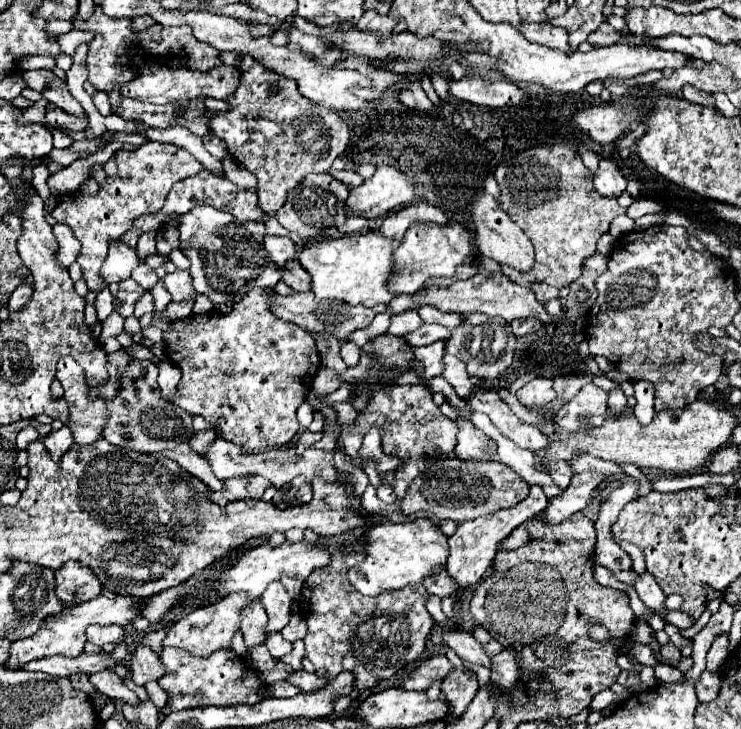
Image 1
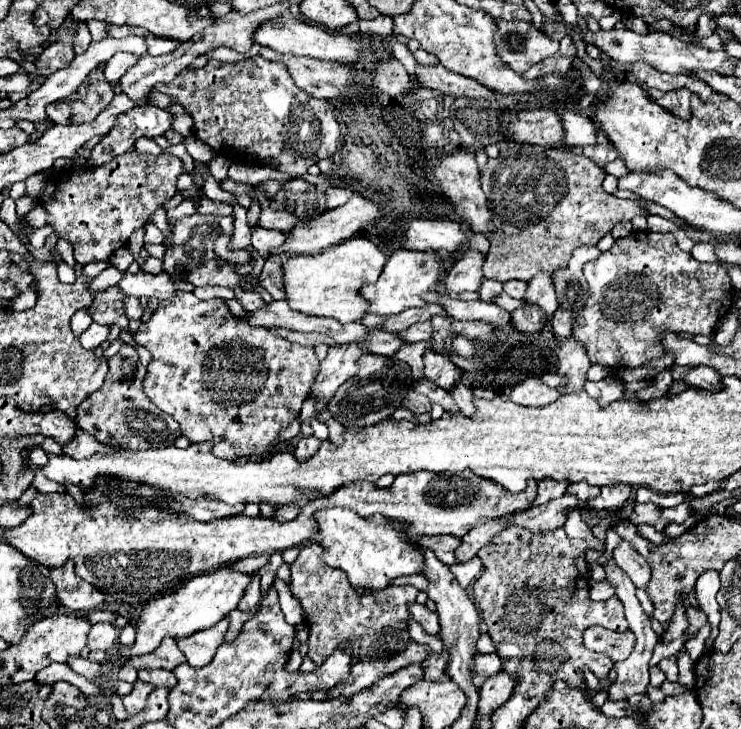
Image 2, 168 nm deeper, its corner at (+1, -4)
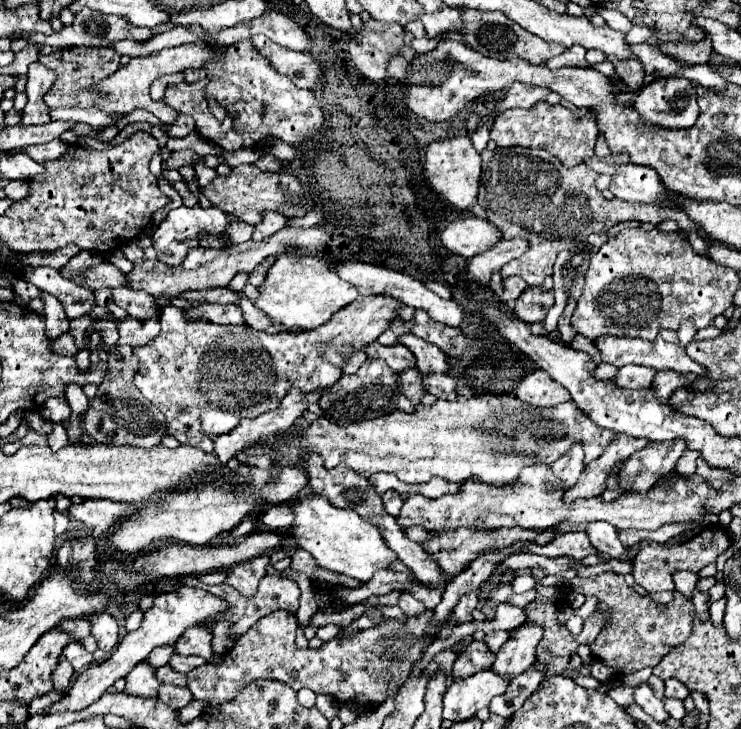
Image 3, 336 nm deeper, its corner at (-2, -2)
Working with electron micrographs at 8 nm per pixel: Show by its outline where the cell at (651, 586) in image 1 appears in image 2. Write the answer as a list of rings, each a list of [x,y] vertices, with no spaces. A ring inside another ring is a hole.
[[[621,542],[615,550],[613,550],[613,560],[617,562],[617,566],[631,578],[631,582],[637,588],[647,588],[651,574],[649,574],[649,564],[647,560],[637,554],[629,542]]]

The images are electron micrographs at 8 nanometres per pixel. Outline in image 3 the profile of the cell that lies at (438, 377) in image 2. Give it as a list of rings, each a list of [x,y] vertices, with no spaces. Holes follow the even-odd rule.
[[[414,334],[404,336],[404,340],[400,340],[404,346],[412,348],[412,354],[416,356],[418,362],[418,370],[424,374],[436,374],[436,372],[448,372],[448,362],[446,362],[446,354],[436,346],[430,344]]]

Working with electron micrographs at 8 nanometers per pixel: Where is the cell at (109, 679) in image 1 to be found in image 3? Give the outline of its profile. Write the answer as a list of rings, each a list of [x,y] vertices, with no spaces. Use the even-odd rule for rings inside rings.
[[[70,642],[62,654],[68,658],[74,672],[82,672],[94,664],[94,656],[90,652],[86,652],[80,642]]]

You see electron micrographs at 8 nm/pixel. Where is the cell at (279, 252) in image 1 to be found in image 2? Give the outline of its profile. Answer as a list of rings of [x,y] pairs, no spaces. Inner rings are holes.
[[[259,226],[251,232],[251,244],[263,258],[269,258],[269,250],[267,248],[279,248],[283,242],[285,242],[285,234],[283,232],[265,230],[265,228],[259,228]]]

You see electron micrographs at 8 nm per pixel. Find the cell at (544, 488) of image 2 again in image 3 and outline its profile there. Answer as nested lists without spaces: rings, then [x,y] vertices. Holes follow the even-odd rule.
[[[576,444],[576,448],[572,448],[572,452],[566,452],[560,460],[556,460],[552,464],[552,472],[564,482],[564,490],[568,490],[572,484],[576,484],[582,470],[584,470],[584,452],[578,444]]]

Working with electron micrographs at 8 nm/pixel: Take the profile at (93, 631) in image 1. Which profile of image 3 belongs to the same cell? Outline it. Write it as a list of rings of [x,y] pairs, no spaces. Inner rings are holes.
[[[100,614],[92,620],[92,636],[98,642],[98,648],[108,652],[118,644],[118,622],[110,614]]]

